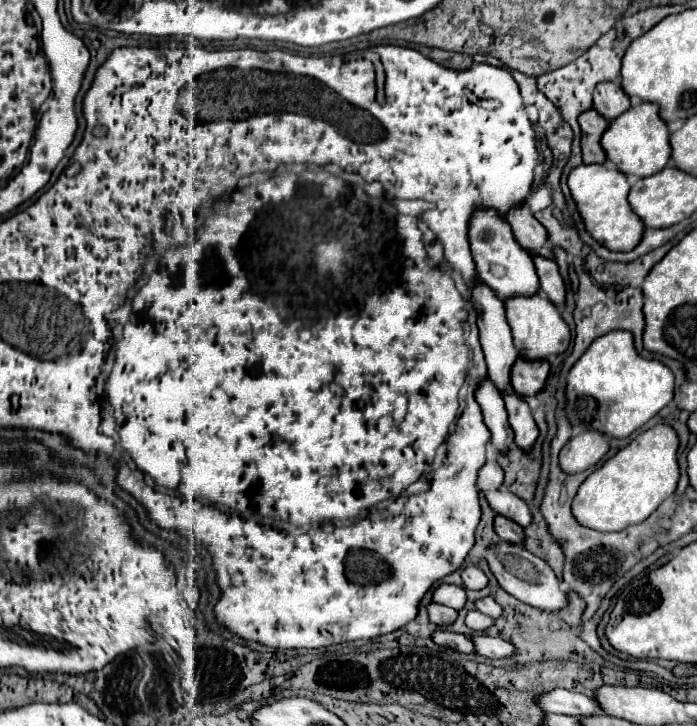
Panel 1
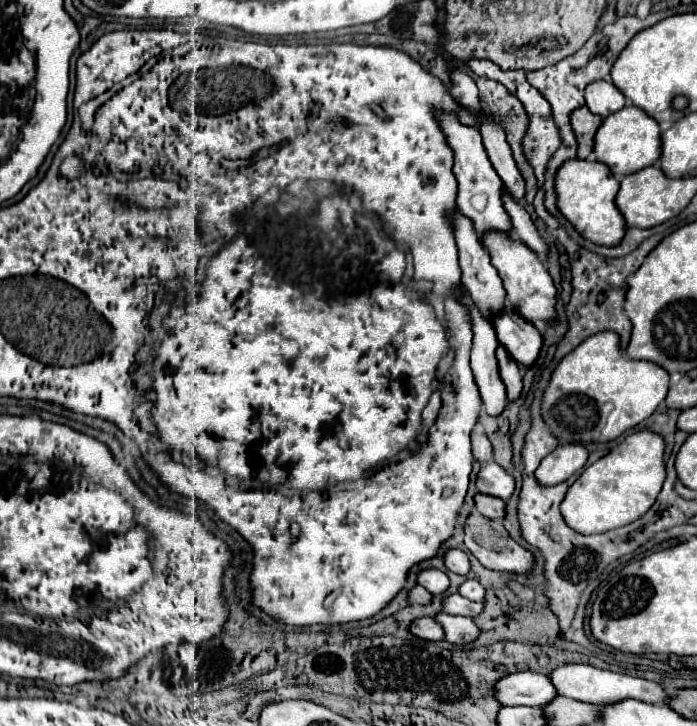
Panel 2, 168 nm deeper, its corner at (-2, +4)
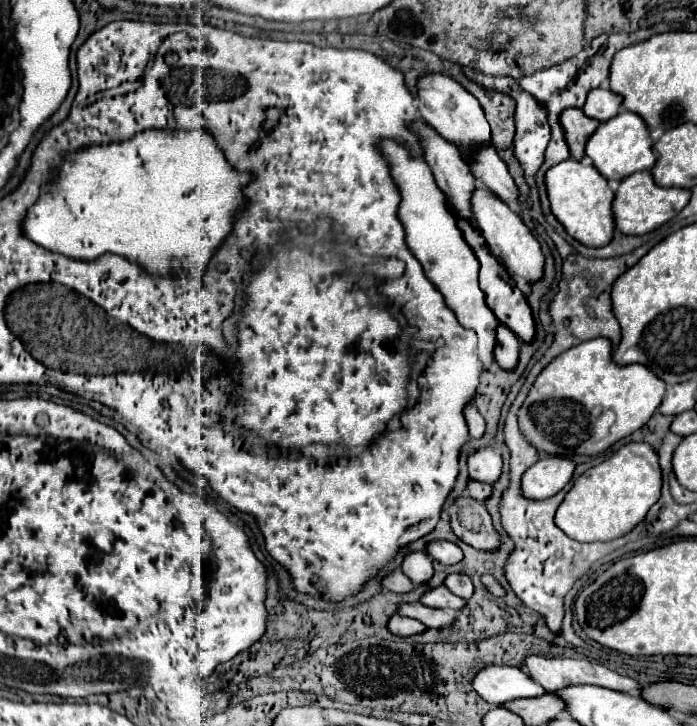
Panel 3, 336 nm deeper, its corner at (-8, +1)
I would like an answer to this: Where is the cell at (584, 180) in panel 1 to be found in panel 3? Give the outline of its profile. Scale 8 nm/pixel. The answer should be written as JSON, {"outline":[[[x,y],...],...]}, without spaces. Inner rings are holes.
{"outline":[[[566,159],[550,167],[544,175],[552,215],[564,225],[566,233],[572,235],[586,247],[604,247],[614,237],[616,229],[612,223],[612,195],[608,181],[592,167],[580,161]]]}

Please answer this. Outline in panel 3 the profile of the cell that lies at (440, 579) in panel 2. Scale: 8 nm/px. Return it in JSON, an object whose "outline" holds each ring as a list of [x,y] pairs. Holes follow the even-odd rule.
{"outline":[[[424,551],[406,553],[400,569],[402,569],[404,575],[408,575],[408,579],[412,583],[426,583],[434,573],[432,557],[428,553],[424,553]]]}

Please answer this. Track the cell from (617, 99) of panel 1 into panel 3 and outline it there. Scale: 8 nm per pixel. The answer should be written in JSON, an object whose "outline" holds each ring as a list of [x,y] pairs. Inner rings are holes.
{"outline":[[[598,87],[598,89],[592,89],[588,93],[588,99],[582,107],[582,111],[592,117],[592,119],[598,119],[600,123],[602,121],[608,121],[612,117],[618,115],[620,111],[620,97],[616,93],[612,93],[610,89],[604,89],[604,87]]]}

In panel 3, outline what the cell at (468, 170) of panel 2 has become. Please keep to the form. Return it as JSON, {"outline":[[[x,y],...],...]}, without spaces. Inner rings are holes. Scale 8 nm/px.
{"outline":[[[428,71],[418,77],[418,113],[440,133],[444,139],[456,143],[460,151],[468,145],[484,145],[490,141],[490,127],[484,111],[474,95],[460,87],[452,77],[440,71]]]}

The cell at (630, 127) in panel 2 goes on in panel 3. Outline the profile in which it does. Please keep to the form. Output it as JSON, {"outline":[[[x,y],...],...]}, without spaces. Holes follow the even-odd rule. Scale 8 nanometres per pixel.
{"outline":[[[620,111],[612,121],[600,123],[594,135],[590,135],[584,151],[592,159],[600,175],[604,175],[608,181],[622,181],[636,171],[650,169],[656,163],[648,127],[644,127],[644,123],[640,123],[640,117],[632,115],[630,111]]]}

